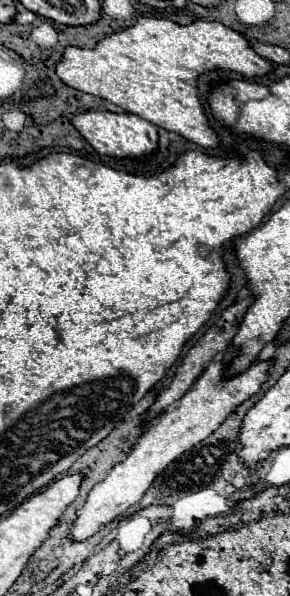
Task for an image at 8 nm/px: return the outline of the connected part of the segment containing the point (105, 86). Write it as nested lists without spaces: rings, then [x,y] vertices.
[[[147,16],[139,18],[137,24],[131,28],[99,40],[99,44],[93,50],[69,46],[61,62],[57,64],[57,76],[67,86],[93,96],[101,96],[159,128],[181,134],[183,138],[199,144],[201,148],[219,148],[219,136],[209,124],[209,118],[205,114],[205,104],[199,94],[199,76],[213,70],[229,70],[229,72],[243,74],[245,78],[259,78],[273,72],[273,64],[261,58],[251,48],[249,40],[243,34],[223,26],[221,22],[197,20],[189,26],[179,26],[167,18],[147,18]]]

